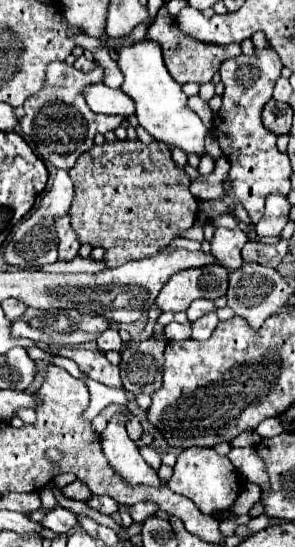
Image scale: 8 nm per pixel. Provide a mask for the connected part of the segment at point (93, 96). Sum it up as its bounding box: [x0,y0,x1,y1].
[84,82,134,116]

